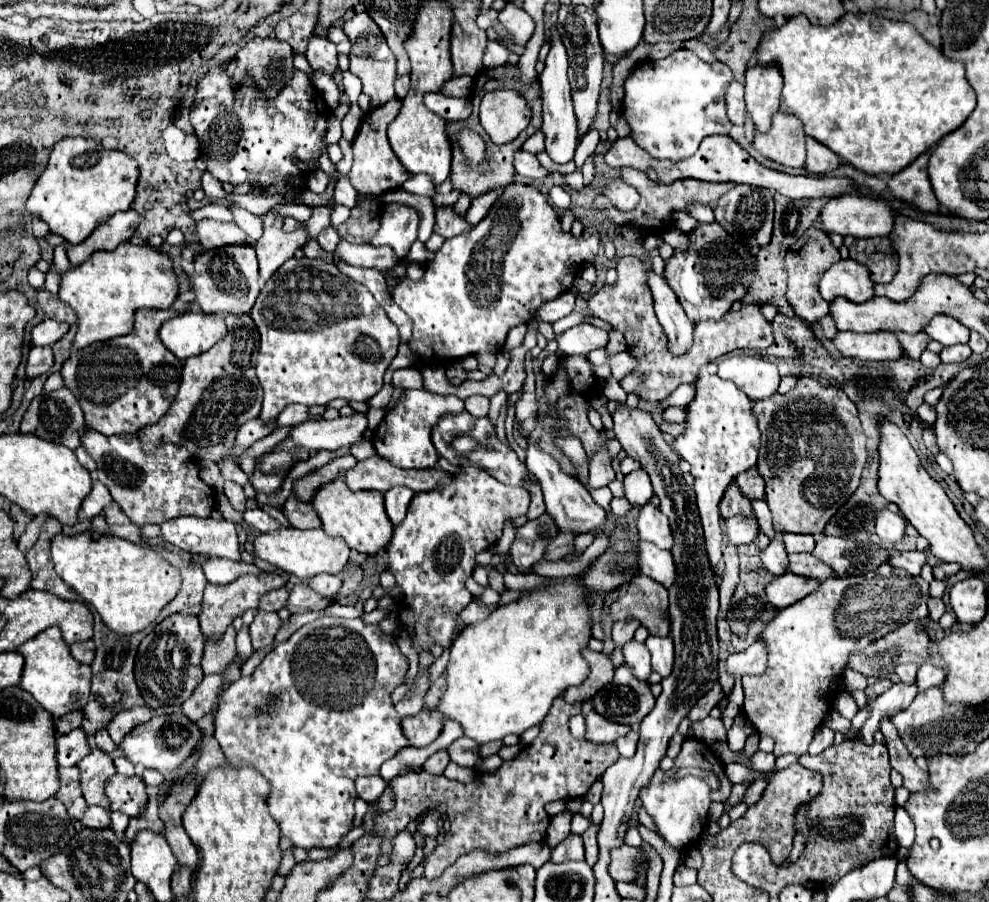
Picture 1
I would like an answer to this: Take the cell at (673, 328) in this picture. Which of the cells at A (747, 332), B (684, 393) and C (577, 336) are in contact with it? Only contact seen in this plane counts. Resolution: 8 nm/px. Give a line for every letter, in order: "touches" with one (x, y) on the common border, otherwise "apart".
A: touches (660, 323)
B: apart
C: apart

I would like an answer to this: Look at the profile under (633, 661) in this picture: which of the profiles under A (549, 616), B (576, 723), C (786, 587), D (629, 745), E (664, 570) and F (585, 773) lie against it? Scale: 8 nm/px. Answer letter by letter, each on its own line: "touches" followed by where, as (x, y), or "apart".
A: apart
B: apart
C: apart
D: apart
E: apart
F: apart

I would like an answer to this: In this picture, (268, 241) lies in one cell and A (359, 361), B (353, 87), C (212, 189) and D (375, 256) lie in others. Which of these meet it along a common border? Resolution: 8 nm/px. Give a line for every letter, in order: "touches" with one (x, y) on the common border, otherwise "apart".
A: touches (270, 277)
B: apart
C: apart
D: apart

